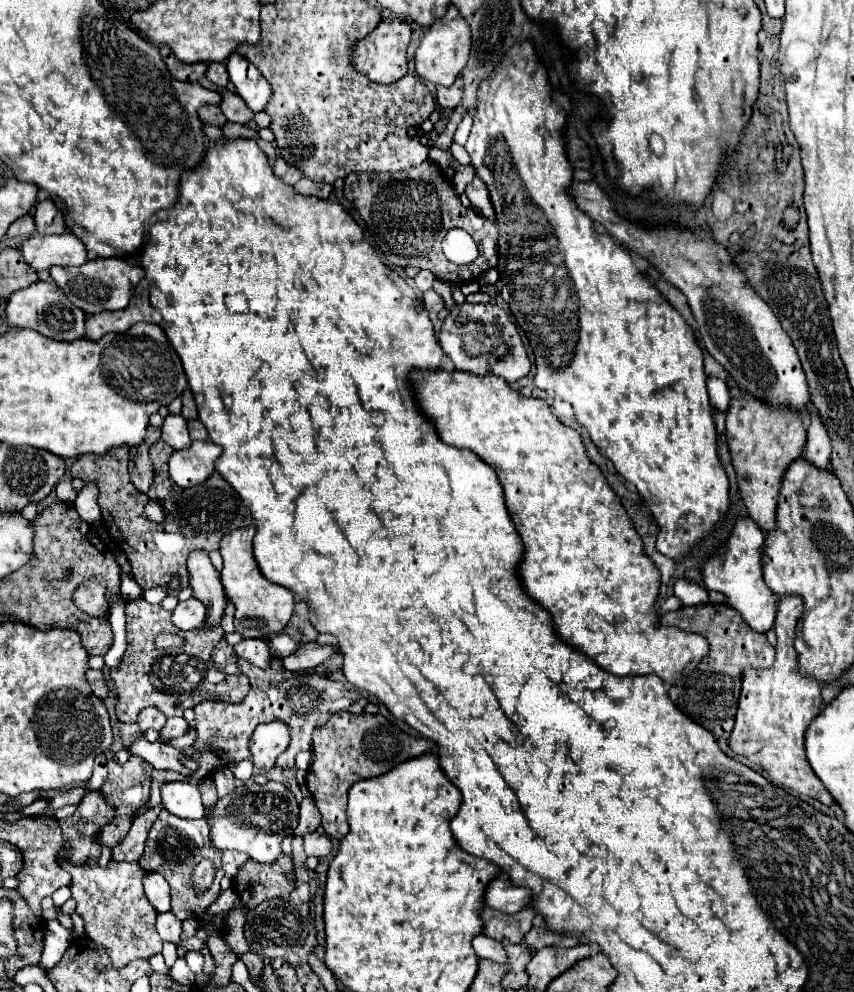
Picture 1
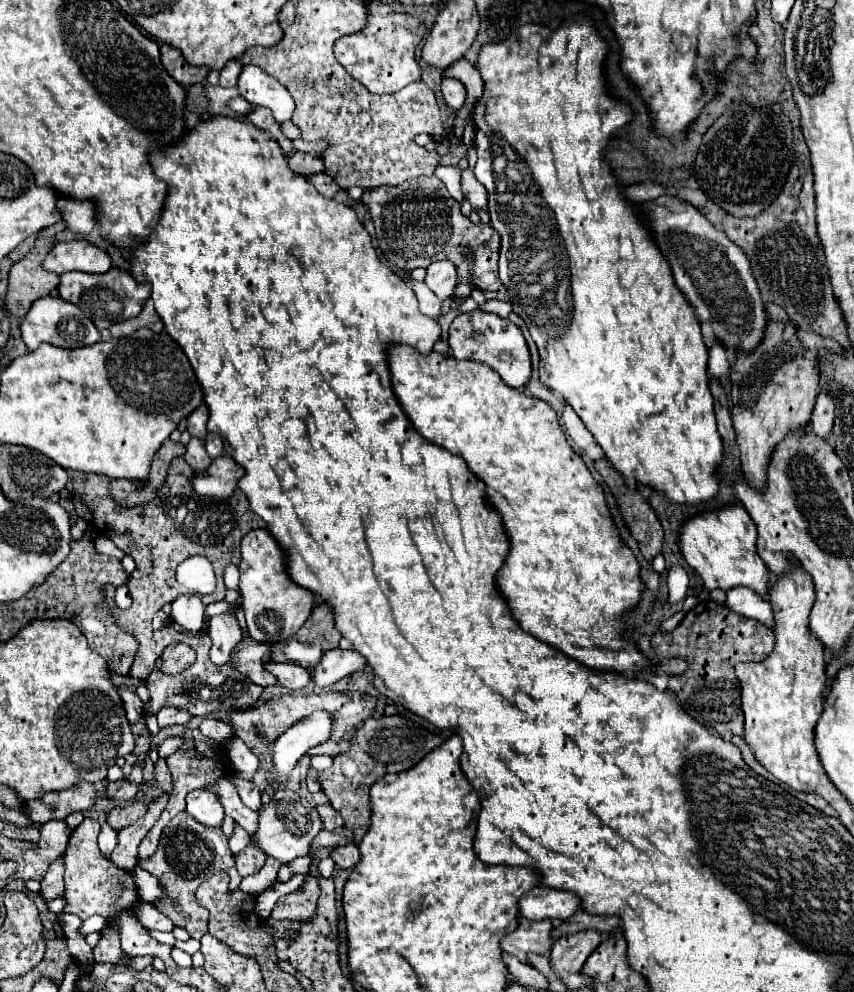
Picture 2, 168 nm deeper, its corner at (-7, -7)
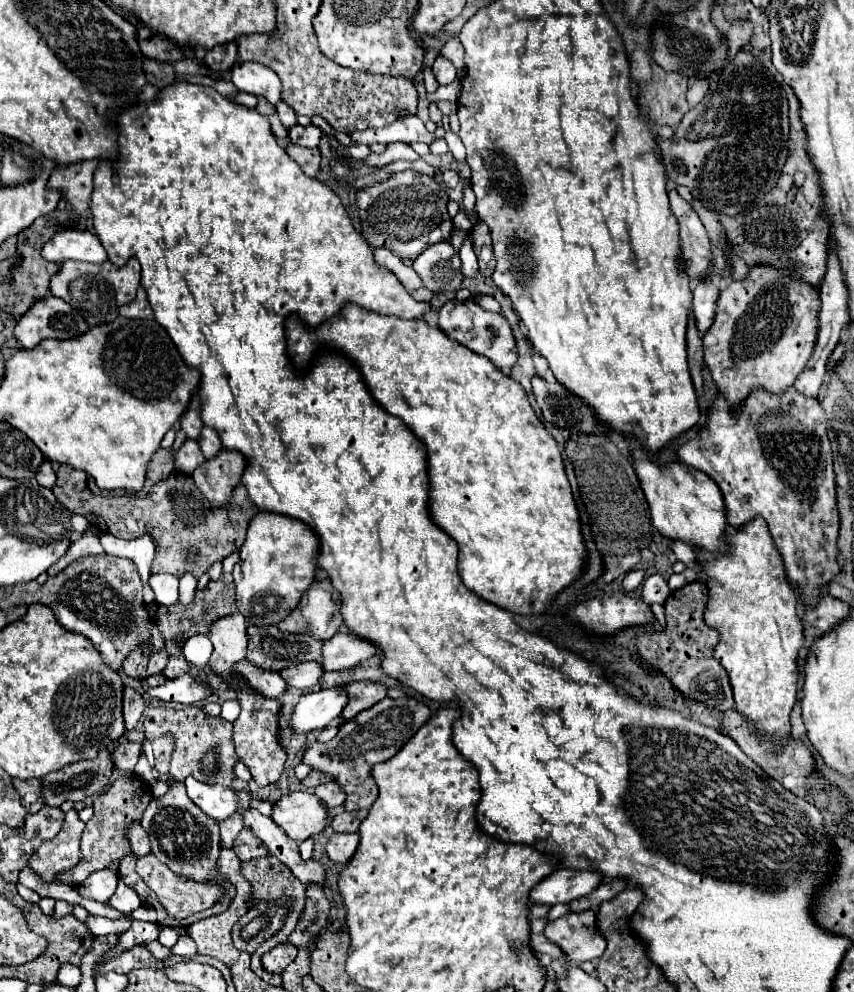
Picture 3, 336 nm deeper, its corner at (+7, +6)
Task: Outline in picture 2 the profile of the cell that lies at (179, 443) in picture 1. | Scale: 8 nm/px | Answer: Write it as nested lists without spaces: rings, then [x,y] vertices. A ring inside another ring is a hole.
[[[192,437],[190,443],[186,445],[186,455],[184,455],[184,459],[186,459],[186,463],[188,463],[194,471],[204,471],[204,469],[212,463],[212,459],[210,459],[210,455],[206,453],[202,441],[200,441],[200,439],[194,439],[194,437]]]

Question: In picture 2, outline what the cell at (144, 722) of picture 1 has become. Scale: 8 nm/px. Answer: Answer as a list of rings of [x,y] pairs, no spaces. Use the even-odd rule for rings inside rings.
[[[162,707],[156,715],[158,719],[158,725],[160,729],[166,729],[166,727],[172,727],[172,725],[180,725],[180,723],[186,723],[192,715],[184,709],[176,709],[176,707]]]

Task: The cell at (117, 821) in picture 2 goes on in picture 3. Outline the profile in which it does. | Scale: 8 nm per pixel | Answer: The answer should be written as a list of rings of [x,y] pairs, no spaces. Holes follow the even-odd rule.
[[[124,776],[124,778],[116,780],[104,794],[98,794],[94,798],[94,816],[86,824],[86,830],[82,834],[82,846],[80,846],[82,858],[80,858],[76,868],[66,870],[64,874],[56,874],[56,882],[58,884],[80,886],[92,872],[110,868],[112,864],[116,864],[120,860],[120,856],[126,856],[130,852],[130,842],[126,838],[126,834],[128,834],[126,828],[132,822],[140,822],[142,812],[146,810],[150,800],[152,800],[150,786],[136,776]]]

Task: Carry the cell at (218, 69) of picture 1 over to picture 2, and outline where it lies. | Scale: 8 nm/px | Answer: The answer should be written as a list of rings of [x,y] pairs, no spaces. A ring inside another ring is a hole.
[[[228,61],[226,67],[220,71],[220,87],[236,87],[240,71],[242,65],[238,61]]]

